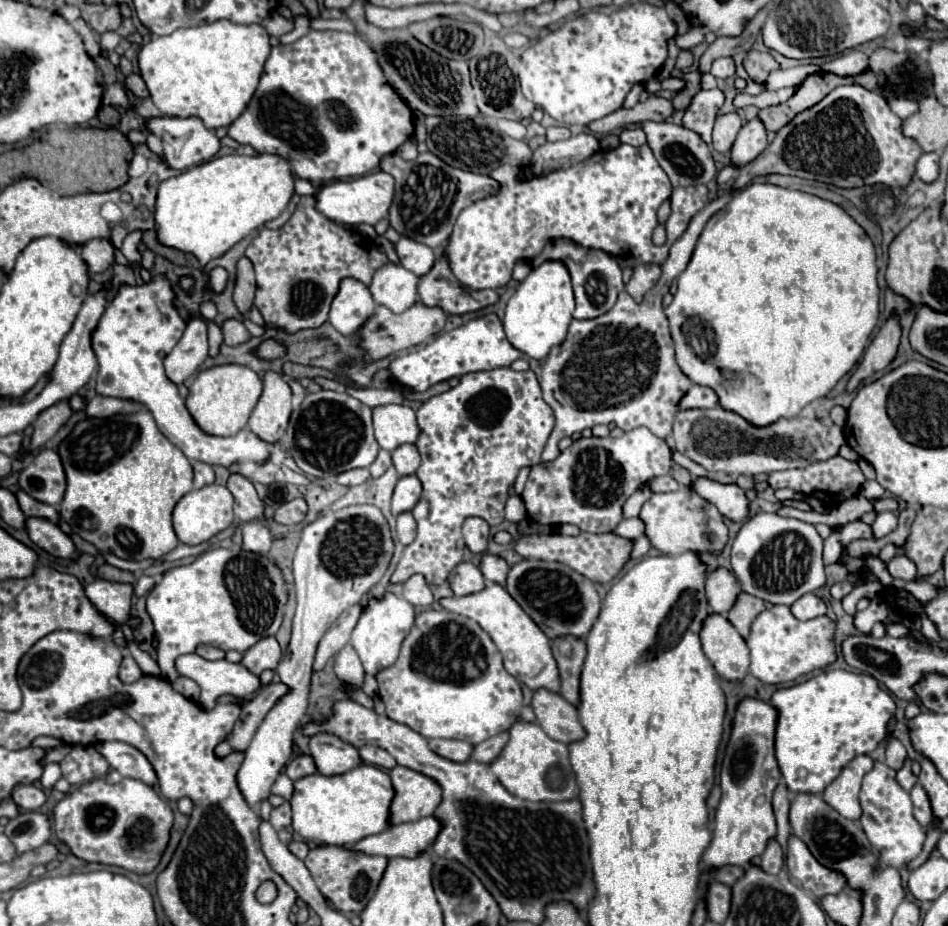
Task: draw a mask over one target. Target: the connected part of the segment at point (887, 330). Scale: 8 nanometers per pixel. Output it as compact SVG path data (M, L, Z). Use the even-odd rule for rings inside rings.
M891 313L889 319L885 321L885 325L875 335L875 339L865 349L865 355L863 355L861 363L857 365L857 369L849 377L847 391L855 391L863 379L873 375L875 371L885 369L893 361L893 357L897 353L897 347L899 347L899 337L901 337L899 315Z

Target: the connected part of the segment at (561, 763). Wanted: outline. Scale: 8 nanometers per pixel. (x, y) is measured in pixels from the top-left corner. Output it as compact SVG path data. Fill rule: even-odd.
M517 721L509 729L509 741L503 751L489 763L489 771L503 783L503 787L527 801L565 801L575 799L579 793L575 773L569 763L567 745L543 733L537 723ZM549 771L549 781L547 781Z

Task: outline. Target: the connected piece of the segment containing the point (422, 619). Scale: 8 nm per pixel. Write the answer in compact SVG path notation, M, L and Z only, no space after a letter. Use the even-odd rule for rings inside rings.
M427 609L415 617L409 635L403 639L397 661L391 667L381 669L375 679L379 683L379 697L385 703L387 717L411 727L427 739L443 737L477 745L507 731L519 719L523 703L521 685L505 671L501 653L491 637L469 617L435 609Z

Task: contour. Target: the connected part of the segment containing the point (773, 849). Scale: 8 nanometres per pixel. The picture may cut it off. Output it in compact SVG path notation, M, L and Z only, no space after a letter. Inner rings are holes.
M771 839L769 845L767 845L767 849L765 849L765 853L761 855L761 869L765 873L777 875L781 871L781 867L783 867L783 851L781 851L781 845L775 839Z

